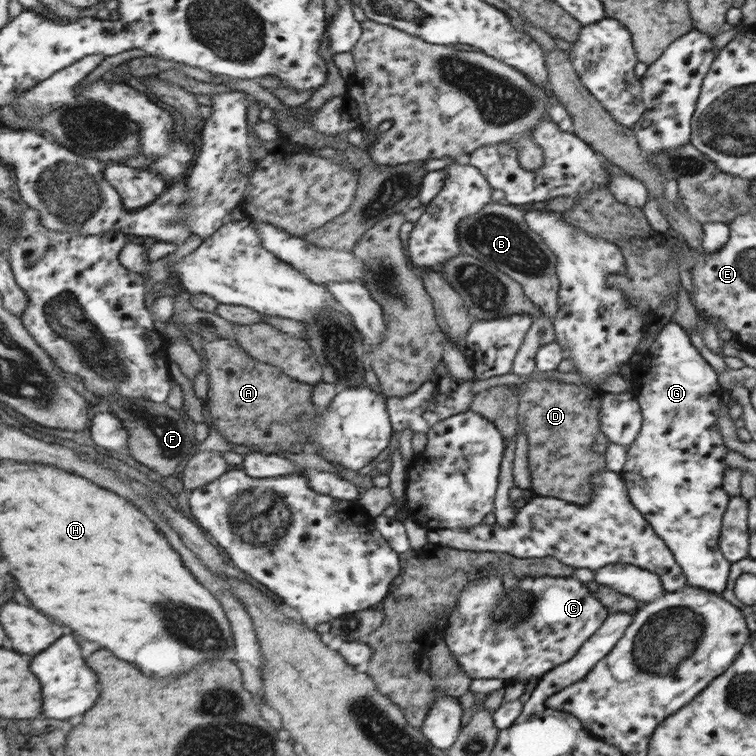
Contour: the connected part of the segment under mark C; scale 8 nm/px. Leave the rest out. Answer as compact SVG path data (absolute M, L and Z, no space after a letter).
M485 576L466 582L456 608L448 617L444 642L450 647L458 665L473 679L502 679L509 684L532 676L542 677L550 669L570 661L581 646L597 632L609 616L609 609L591 593L586 584L574 576Z

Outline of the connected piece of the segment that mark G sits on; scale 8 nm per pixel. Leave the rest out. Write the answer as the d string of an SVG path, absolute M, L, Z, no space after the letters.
M670 321L657 334L645 359L632 368L631 394L639 403L643 424L636 441L628 447L626 464L620 472L630 502L664 540L676 563L685 572L689 584L723 594L730 572L729 559L720 547L721 531L730 495L724 490L724 470L729 448L717 423L723 412L724 390L712 366L688 340L679 324Z

